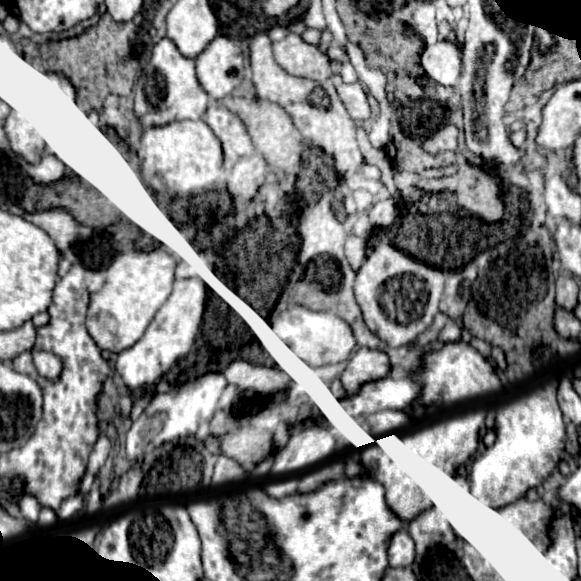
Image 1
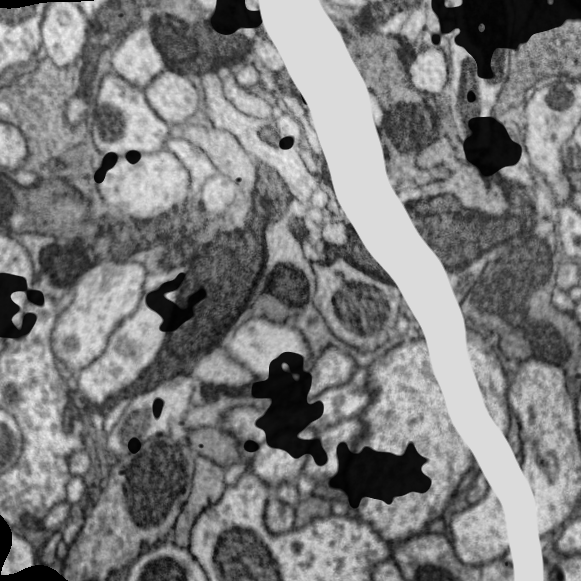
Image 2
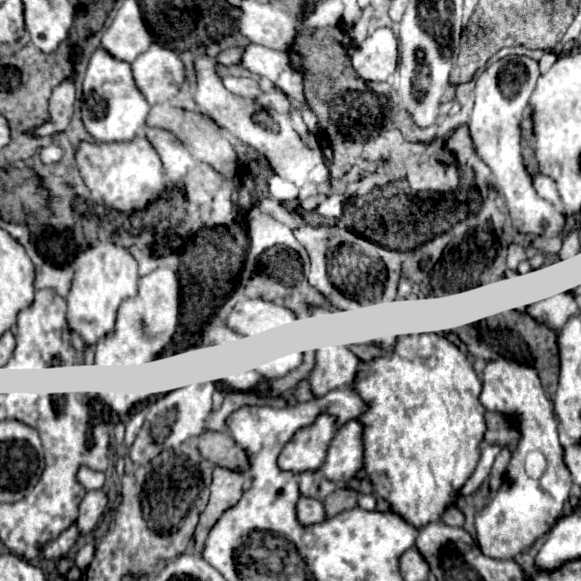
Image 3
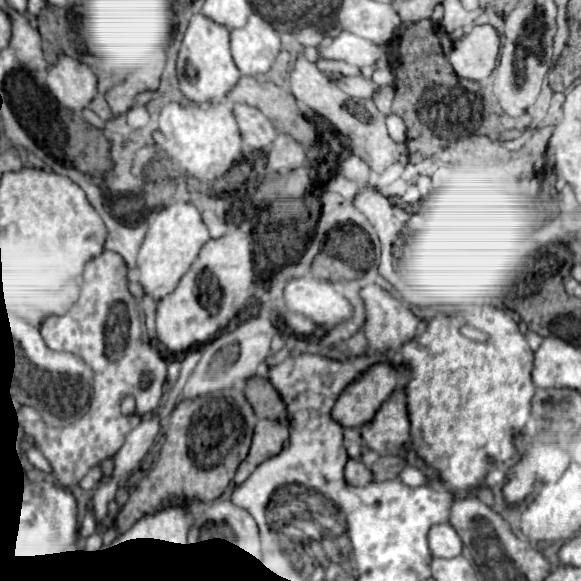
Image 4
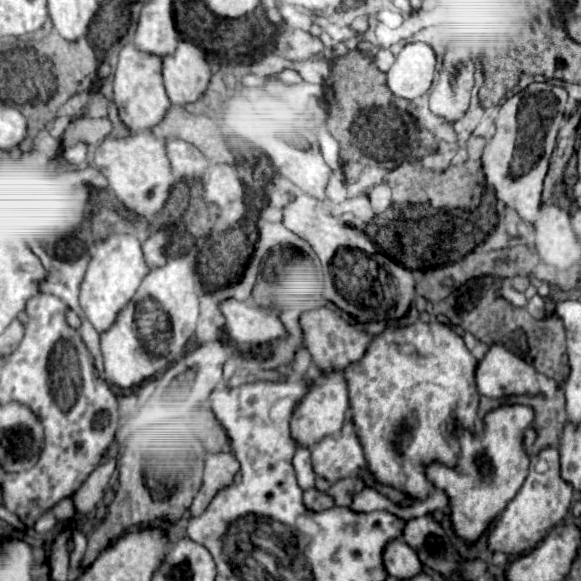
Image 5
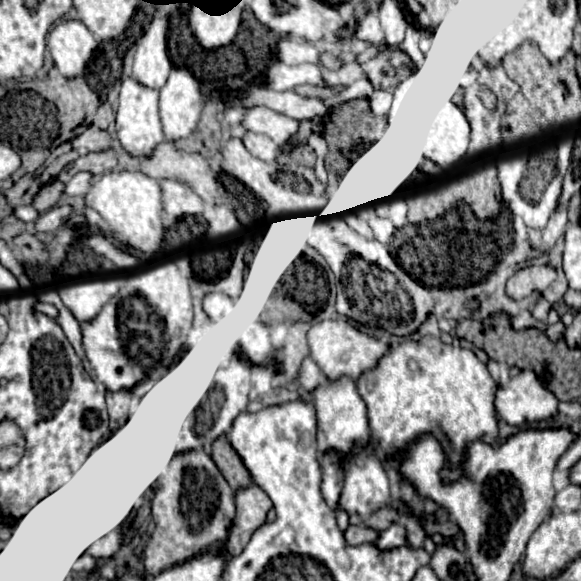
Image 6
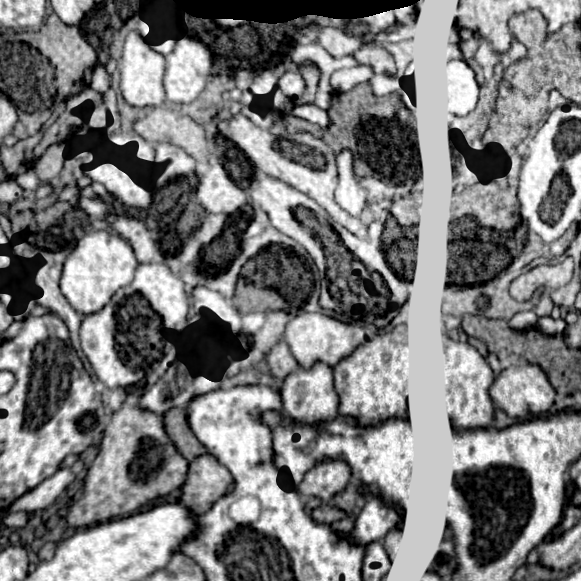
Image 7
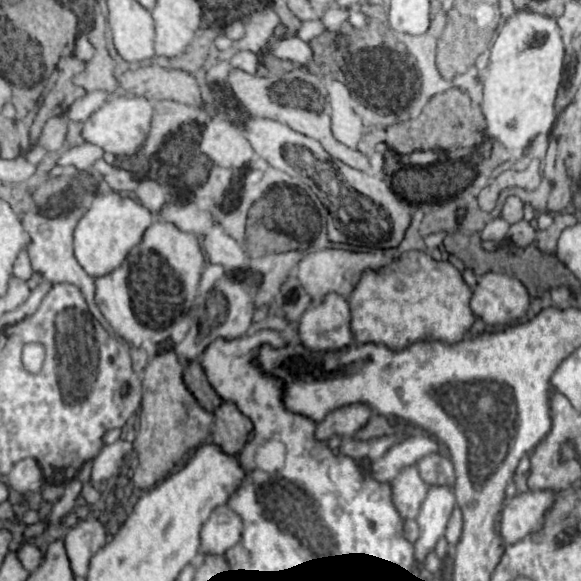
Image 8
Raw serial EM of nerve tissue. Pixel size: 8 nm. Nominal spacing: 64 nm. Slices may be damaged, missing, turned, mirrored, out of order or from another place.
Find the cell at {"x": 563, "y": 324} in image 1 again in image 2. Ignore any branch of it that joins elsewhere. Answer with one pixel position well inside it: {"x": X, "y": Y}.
{"x": 561, "y": 301}

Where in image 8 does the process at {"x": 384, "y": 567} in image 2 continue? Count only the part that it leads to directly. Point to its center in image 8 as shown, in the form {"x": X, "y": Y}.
{"x": 407, "y": 491}

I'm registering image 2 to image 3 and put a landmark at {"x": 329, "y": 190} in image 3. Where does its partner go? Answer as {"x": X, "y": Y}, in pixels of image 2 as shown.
{"x": 331, "y": 213}

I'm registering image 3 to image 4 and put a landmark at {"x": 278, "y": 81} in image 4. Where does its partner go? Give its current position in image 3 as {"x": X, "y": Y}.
{"x": 186, "y": 102}

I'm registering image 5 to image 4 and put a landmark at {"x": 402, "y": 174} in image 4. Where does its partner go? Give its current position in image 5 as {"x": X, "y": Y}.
{"x": 341, "y": 199}

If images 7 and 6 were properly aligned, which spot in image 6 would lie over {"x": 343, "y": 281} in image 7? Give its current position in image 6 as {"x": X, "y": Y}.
{"x": 358, "y": 283}

